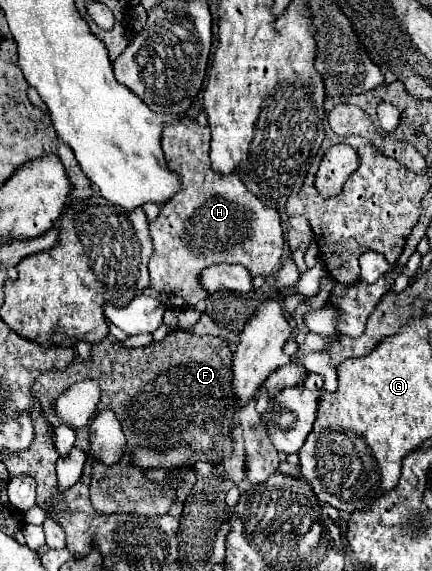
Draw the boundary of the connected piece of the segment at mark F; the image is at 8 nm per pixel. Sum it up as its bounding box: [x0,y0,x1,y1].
[33,331,237,480]

